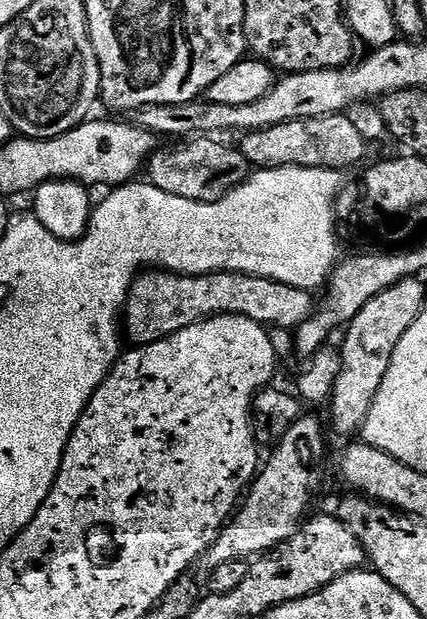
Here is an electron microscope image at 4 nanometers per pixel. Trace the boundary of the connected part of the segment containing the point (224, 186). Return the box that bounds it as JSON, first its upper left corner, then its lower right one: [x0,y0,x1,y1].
[147,138,251,204]

